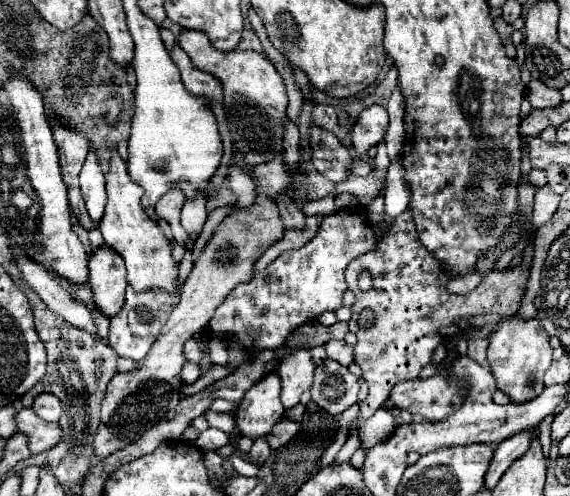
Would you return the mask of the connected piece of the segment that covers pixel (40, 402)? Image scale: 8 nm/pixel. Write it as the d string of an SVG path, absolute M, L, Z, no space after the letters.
M41 393L33 401L33 411L39 417L43 417L45 421L59 421L59 417L63 413L63 407L61 407L61 401L55 395Z

